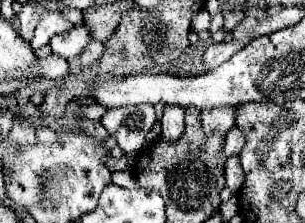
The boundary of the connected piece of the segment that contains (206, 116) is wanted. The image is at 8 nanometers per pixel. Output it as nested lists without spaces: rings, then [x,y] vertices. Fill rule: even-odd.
[[[235,108],[201,110],[201,126],[205,132],[227,132],[235,124]]]

